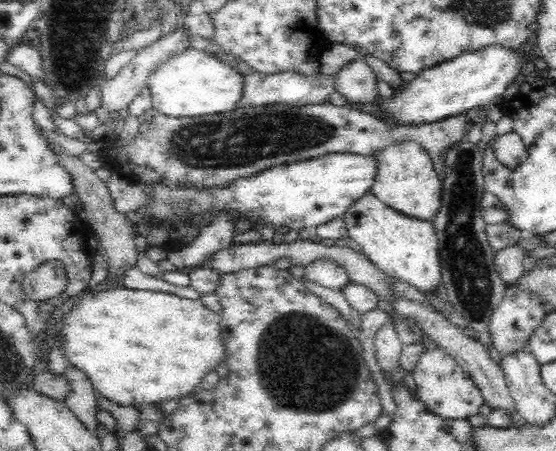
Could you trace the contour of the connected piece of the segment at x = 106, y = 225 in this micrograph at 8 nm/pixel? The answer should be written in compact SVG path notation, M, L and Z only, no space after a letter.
M35 125L36 132L46 142L49 151L57 158L57 163L71 176L72 188L74 193L81 199L83 208L87 217L87 222L90 223L94 236L99 241L100 252L107 257L107 264L109 266L109 273L107 279L104 281L108 287L122 285L124 275L127 270L137 267L139 252L134 245L134 227L123 213L119 213L115 209L115 203L109 194L106 183L101 181L95 172L91 170L83 161L81 157L71 157L65 153L65 149L61 145L49 143L47 137L43 135L43 128Z

